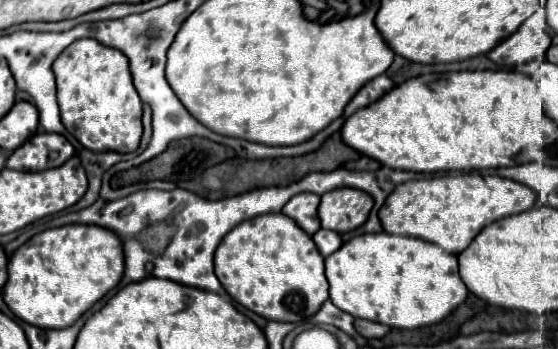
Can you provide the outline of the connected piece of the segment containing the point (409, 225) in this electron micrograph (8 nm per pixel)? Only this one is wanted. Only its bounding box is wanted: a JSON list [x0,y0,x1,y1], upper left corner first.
[379,174,537,254]

